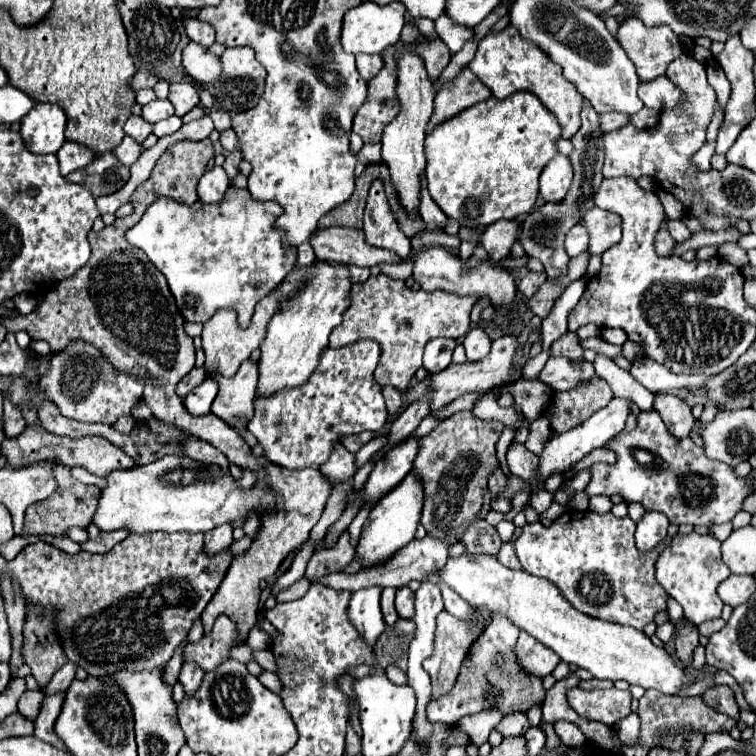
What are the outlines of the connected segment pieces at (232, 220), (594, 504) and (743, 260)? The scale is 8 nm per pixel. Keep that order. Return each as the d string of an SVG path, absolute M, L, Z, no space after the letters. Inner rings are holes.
M230 187L226 191L224 203L220 205L204 205L200 201L196 205L182 205L168 197L160 197L126 233L126 239L128 243L140 247L148 255L148 259L164 273L176 305L186 321L206 323L218 309L226 307L238 313L240 327L248 327L256 303L272 289L276 289L296 265L296 249L284 249L282 231L274 227L280 211L280 205L258 203L250 197L248 189L238 187Z
M596 495L596 497L590 497L590 509L596 511L596 513L610 513L612 501L610 501L608 495Z
M724 243L720 249L722 249L722 257L724 257L728 263L732 263L732 265L736 265L736 267L740 267L740 269L748 265L746 251L740 249L738 243Z

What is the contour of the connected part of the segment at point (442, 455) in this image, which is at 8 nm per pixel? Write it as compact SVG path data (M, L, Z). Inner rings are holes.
M460 411L450 419L444 419L426 437L420 437L414 471L424 483L424 509L420 523L430 537L454 545L458 527L482 509L488 477L498 465L494 445L496 435L500 437L502 429L502 425L480 425L480 419L472 411Z

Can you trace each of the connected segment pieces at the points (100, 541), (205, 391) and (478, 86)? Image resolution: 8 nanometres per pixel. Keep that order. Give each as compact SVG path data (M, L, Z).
M114 531L114 533L100 533L96 539L88 539L80 543L82 551L88 553L108 553L116 543L128 537L128 531Z
M206 379L202 385L192 389L190 395L184 397L184 405L192 415L206 415L210 413L216 393L218 393L218 383L214 379Z
M464 67L454 79L442 83L438 87L436 93L436 107L434 107L434 115L428 123L428 133L442 121L454 117L456 113L460 113L462 109L478 103L478 101L486 101L490 97L488 87L484 87L476 75Z

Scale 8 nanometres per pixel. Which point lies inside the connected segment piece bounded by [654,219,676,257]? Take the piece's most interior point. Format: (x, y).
(663, 243)

